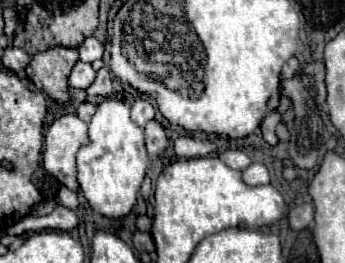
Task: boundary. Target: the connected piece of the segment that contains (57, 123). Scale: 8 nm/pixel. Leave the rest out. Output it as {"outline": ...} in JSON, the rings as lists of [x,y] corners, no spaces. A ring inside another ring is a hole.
{"outline":[[[76,114],[54,120],[44,138],[44,170],[70,190],[78,190],[76,152],[84,144],[88,144],[88,124]]]}

